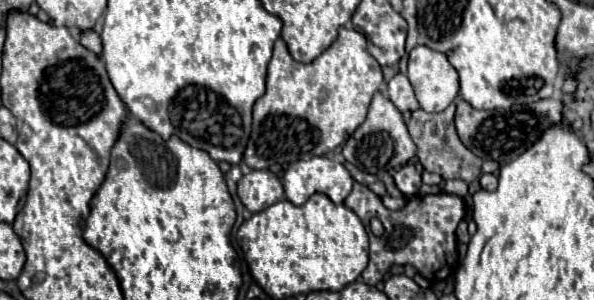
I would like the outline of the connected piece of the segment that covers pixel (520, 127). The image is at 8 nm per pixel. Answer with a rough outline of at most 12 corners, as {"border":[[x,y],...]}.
{"border":[[560,99],[478,111],[456,107],[460,141],[500,165],[558,123]]}

